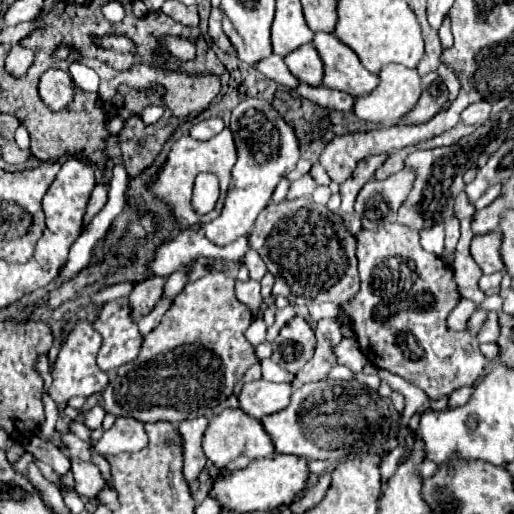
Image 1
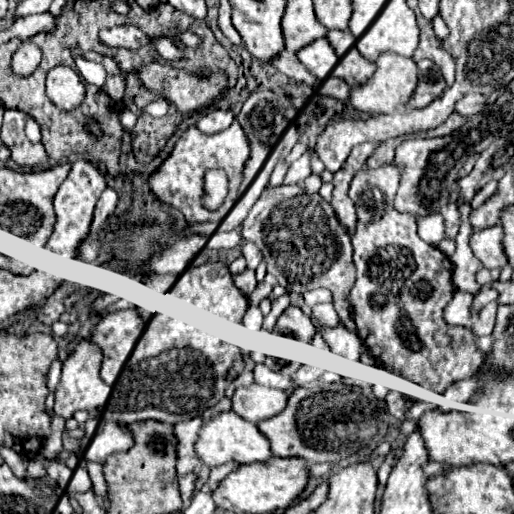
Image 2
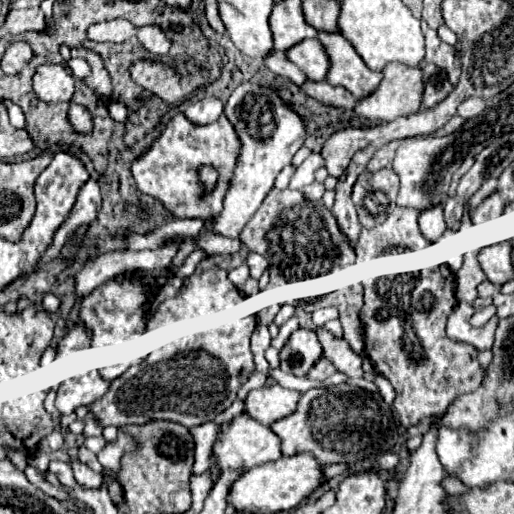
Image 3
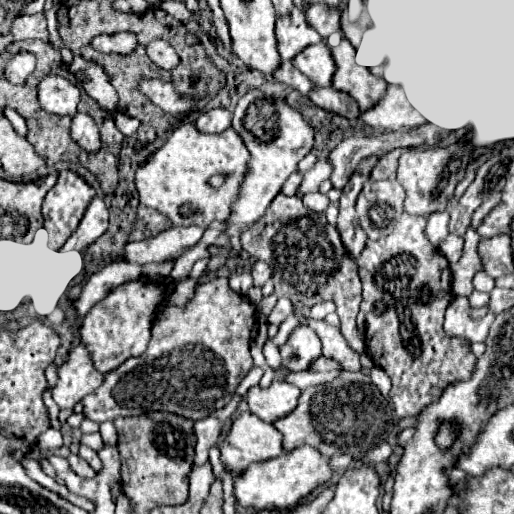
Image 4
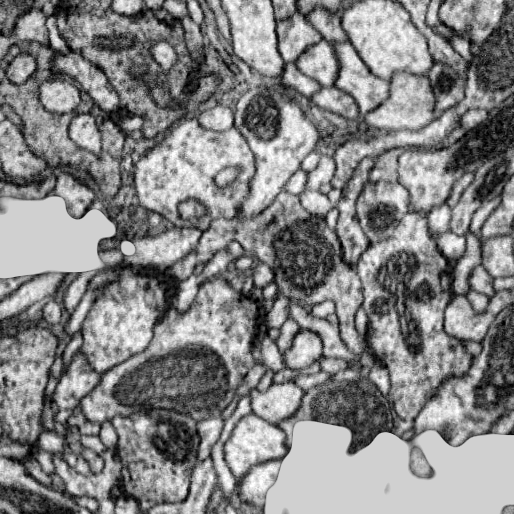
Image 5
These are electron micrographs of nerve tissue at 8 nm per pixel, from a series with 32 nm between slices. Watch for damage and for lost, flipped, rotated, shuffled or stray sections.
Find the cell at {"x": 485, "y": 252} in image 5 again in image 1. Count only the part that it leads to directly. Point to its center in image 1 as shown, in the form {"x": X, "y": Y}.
{"x": 486, "y": 249}

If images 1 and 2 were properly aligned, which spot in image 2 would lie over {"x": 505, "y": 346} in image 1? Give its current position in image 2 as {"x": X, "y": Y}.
{"x": 505, "y": 339}

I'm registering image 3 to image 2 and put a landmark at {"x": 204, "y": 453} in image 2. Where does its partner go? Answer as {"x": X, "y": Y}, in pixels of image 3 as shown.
{"x": 215, "y": 457}

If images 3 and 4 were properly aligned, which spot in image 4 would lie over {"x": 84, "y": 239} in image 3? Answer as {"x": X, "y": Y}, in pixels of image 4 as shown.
{"x": 90, "y": 254}

